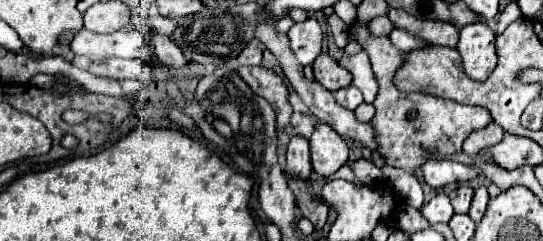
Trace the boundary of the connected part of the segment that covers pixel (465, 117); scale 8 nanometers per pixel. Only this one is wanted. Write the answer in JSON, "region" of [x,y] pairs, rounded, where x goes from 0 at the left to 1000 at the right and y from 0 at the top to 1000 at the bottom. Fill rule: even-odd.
{"region":[[[676,91],[669,108],[654,108],[654,124],[643,124],[643,149],[650,166],[657,166],[665,183],[665,199],[676,216],[687,299],[691,299],[691,324],[694,324],[694,349],[698,349],[698,382],[687,423],[694,473],[683,498],[683,515],[694,548],[698,639],[709,656],[709,672],[716,689],[727,689],[727,697],[738,697],[738,705],[750,705],[761,722],[783,672],[779,614],[801,622],[816,647],[842,639],[849,622],[853,581],[871,539],[893,531],[904,506],[904,473],[893,448],[856,440],[856,432],[790,398],[779,382],[731,373],[731,357],[724,349],[727,290],[735,290],[735,266],[742,274],[742,257],[750,249],[750,224],[731,207],[713,149],[683,149]]]}

